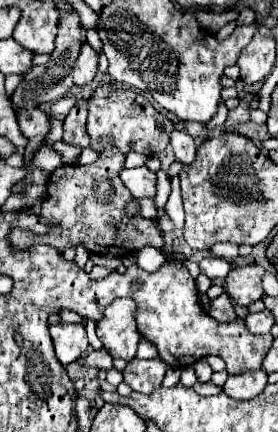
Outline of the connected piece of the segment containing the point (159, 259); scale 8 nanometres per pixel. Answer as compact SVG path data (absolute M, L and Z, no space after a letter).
M145 246L143 250L139 250L135 254L135 262L137 262L139 268L143 268L147 272L155 272L155 270L159 270L167 262L167 258L163 256L161 250L151 248L151 246Z

